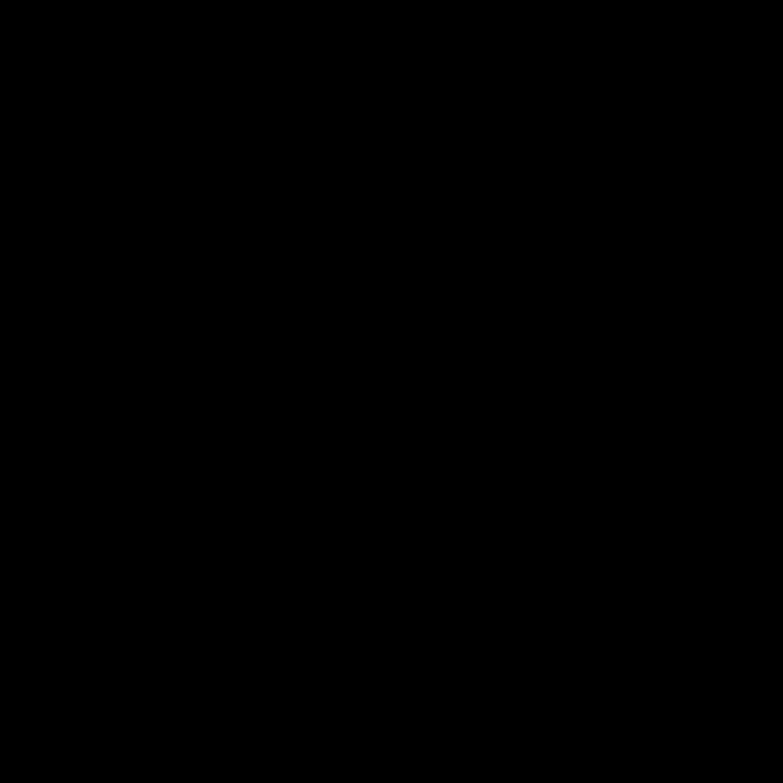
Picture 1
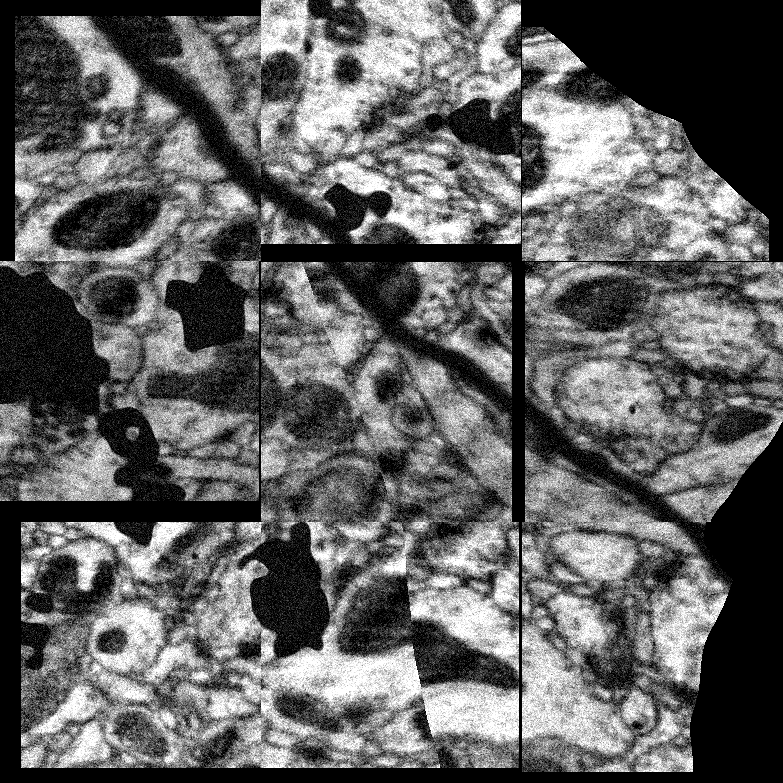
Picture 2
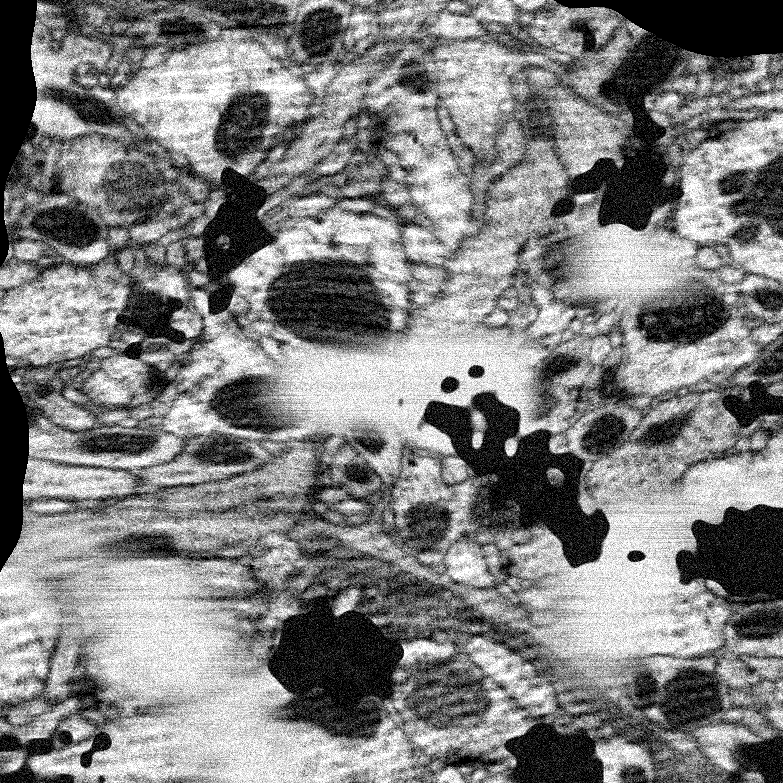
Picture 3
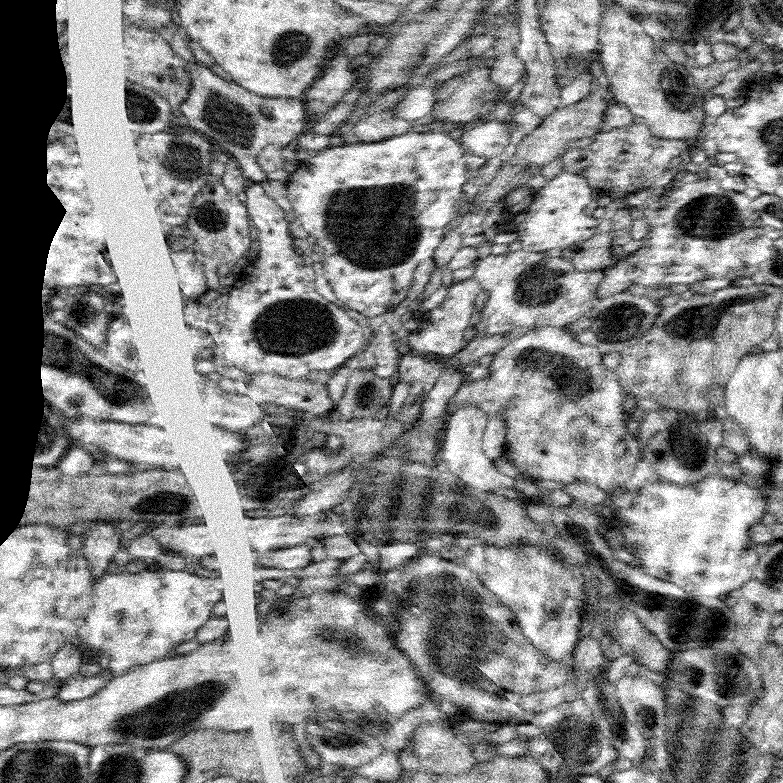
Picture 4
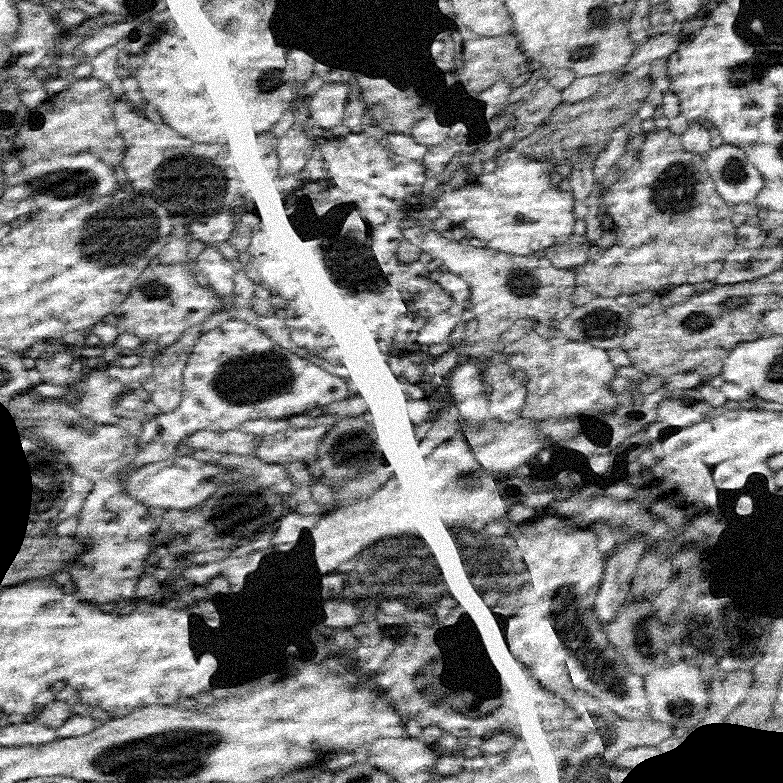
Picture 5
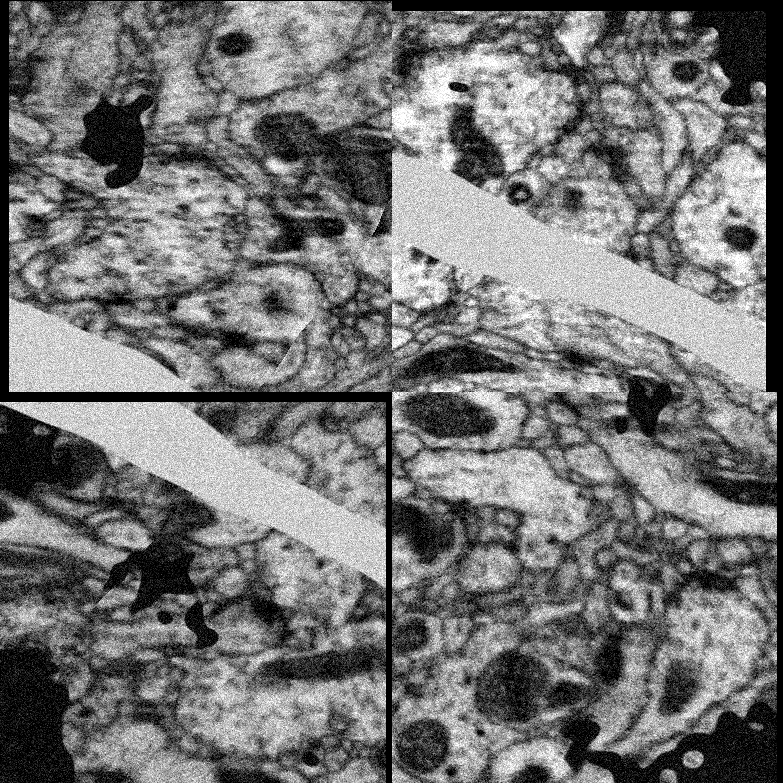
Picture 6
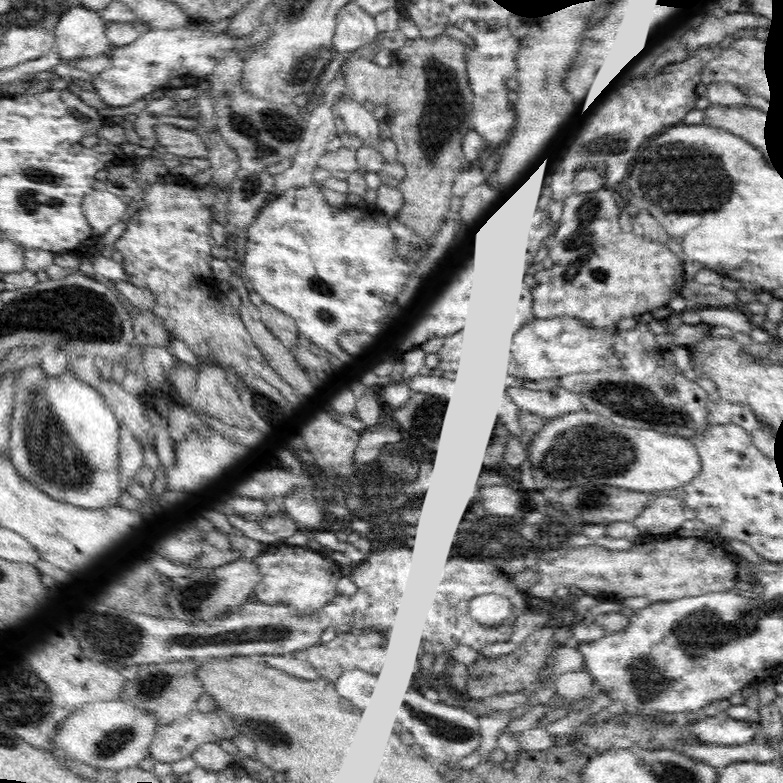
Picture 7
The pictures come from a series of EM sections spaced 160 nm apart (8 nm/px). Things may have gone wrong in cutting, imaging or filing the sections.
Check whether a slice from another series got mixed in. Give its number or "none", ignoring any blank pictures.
none

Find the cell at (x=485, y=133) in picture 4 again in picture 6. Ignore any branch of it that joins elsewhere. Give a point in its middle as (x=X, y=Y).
(x=21, y=126)

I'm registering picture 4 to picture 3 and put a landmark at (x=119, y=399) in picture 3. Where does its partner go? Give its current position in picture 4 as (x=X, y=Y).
(x=198, y=335)

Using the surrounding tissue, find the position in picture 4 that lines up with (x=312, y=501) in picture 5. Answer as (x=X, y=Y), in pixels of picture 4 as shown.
(x=331, y=447)

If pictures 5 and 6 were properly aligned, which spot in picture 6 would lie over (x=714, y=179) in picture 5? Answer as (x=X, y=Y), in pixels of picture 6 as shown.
(x=531, y=205)

